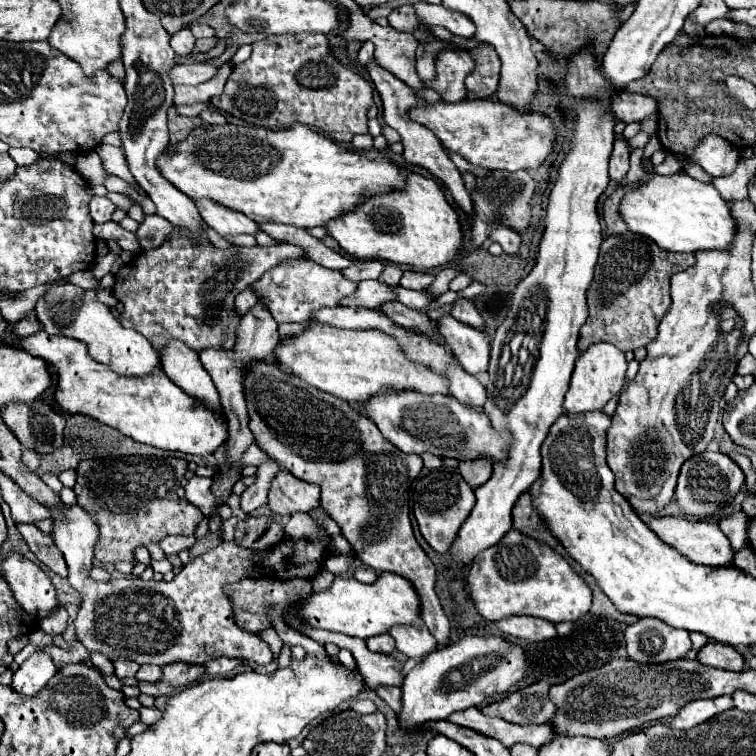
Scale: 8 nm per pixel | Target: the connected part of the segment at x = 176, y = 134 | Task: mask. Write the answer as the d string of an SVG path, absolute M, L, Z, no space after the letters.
M174 107L168 109L168 129L170 129L170 147L176 147L180 141L184 141L196 127L200 127L204 121L200 117L182 117L176 113Z

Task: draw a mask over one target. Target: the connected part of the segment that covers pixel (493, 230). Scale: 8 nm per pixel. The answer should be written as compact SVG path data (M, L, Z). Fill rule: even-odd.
M490 223L490 239L500 243L508 255L516 255L520 249L520 235L500 223Z

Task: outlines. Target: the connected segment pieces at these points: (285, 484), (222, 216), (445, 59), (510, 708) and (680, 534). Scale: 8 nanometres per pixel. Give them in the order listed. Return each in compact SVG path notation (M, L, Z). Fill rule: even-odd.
M280 469L278 473L276 473L276 477L272 479L272 485L270 485L270 489L268 489L268 507L270 507L270 511L274 513L274 515L292 515L292 513L296 513L296 511L302 511L302 513L308 513L308 511L312 511L314 507L318 507L318 503L320 503L320 487L316 487L316 485L312 485L312 483L304 483L304 481L300 481L300 479L296 479L290 471L286 471L286 469Z
M194 199L194 205L200 217L220 235L242 235L242 233L254 235L258 231L256 221L248 219L244 213L222 207L212 199Z
M450 49L440 51L434 59L436 65L436 78L433 81L424 83L426 88L434 89L440 93L443 100L448 103L462 101L466 97L466 87L464 79L466 75L472 73L474 69L474 59L470 57L468 51L458 51Z
M544 681L532 683L520 691L510 693L502 701L482 707L482 713L488 717L500 717L516 725L542 725L552 719L556 707L548 699L550 685Z
M670 515L670 517L652 517L648 519L648 527L670 547L674 547L678 553L688 557L692 563L698 565L708 565L708 567L720 567L720 565L732 565L734 553L730 549L728 537L720 531L718 523L708 523L708 521L690 521L680 515Z

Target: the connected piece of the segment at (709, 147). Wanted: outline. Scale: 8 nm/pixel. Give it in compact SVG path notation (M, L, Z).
M708 135L696 147L696 155L692 157L692 161L714 177L726 177L736 169L738 149L716 135Z

